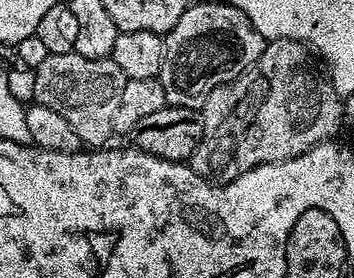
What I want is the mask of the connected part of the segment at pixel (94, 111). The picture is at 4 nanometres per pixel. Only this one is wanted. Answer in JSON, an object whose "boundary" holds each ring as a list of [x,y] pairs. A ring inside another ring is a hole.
{"boundary":[[[77,53],[48,54],[35,71],[33,99],[38,105],[53,108],[77,132],[80,143],[91,148],[103,148],[113,138],[113,116],[121,105],[121,95],[125,92],[126,76],[117,68],[110,57],[86,59]]]}

